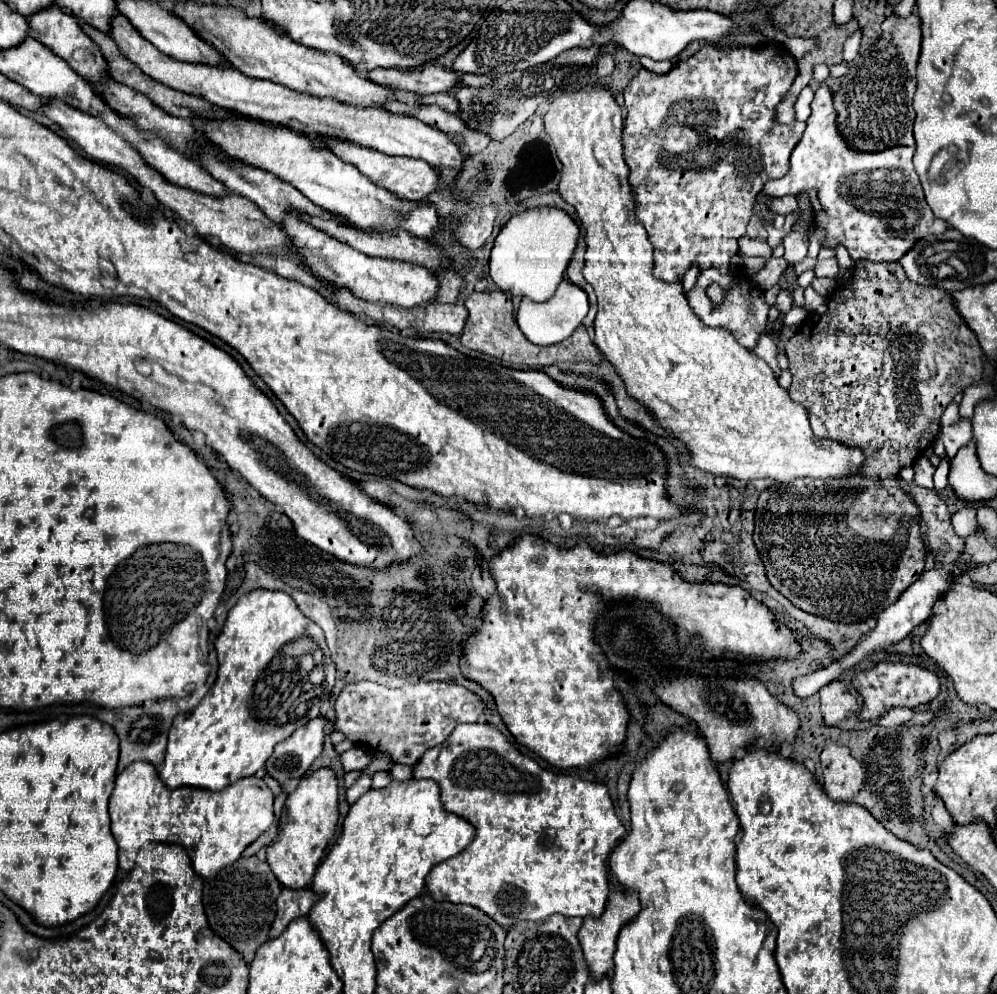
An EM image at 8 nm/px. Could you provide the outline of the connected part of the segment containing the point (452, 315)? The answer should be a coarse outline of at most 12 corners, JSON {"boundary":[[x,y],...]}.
{"boundary":[[432,302],[410,310],[410,326],[426,332],[460,334],[468,310]]}

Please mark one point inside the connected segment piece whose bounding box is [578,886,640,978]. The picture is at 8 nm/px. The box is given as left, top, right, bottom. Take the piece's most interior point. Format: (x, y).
(597, 936)

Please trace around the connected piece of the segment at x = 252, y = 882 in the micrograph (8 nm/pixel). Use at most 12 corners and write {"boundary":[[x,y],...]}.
{"boundary":[[240,858],[204,882],[212,930],[246,962],[268,940],[282,886]]}

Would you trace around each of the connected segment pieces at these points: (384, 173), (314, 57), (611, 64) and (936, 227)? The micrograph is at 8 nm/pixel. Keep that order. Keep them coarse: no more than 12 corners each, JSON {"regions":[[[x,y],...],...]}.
{"regions":[[[324,136],[344,162],[392,194],[422,202],[440,190],[424,160]],[[234,6],[180,16],[240,72],[384,108],[394,90]],[[609,53],[597,61],[598,80],[610,75],[615,62]],[[816,90],[788,174],[826,246],[896,262],[946,232],[924,200],[914,146],[850,148],[834,92]]]}

